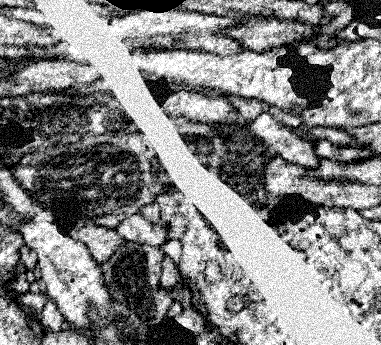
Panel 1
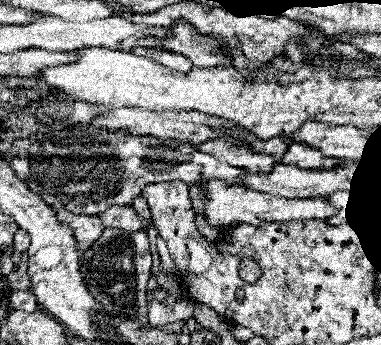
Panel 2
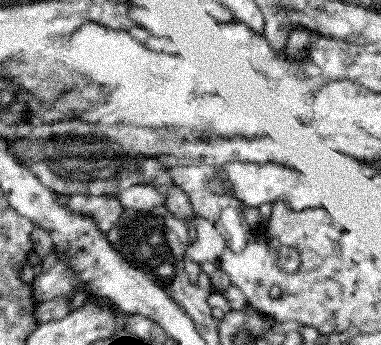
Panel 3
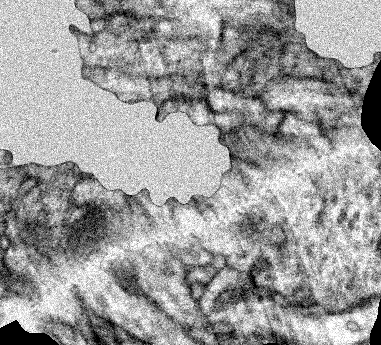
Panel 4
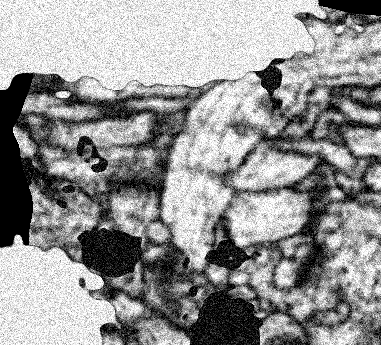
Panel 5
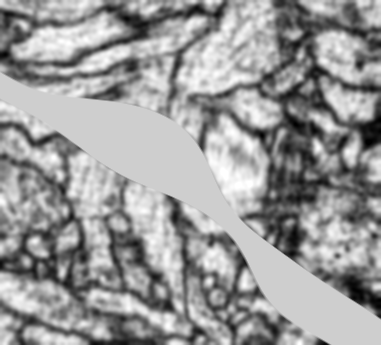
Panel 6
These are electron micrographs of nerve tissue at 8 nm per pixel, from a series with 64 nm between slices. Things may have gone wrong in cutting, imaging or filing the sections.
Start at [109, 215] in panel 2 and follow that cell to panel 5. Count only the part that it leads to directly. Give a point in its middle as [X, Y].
[156, 234]

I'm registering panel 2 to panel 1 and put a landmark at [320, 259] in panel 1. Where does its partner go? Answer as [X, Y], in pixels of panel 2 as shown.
[272, 274]

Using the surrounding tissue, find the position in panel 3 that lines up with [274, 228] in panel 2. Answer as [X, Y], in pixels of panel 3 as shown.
[306, 215]

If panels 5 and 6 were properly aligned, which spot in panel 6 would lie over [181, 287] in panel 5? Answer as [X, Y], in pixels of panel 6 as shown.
[153, 279]

